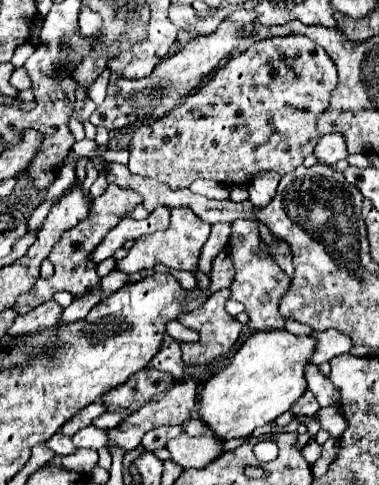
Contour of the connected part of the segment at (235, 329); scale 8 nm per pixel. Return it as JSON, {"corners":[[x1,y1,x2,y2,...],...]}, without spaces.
{"corners":[[222,288,218,290,216,294,212,294,212,298,198,310,194,312,188,312,184,316,180,316,180,322,184,326,190,326,194,330,198,330,200,334,200,340,198,342,180,342,180,348,182,348,182,360,186,366,200,366,200,364,210,364,214,362,216,358,220,356,226,356,232,346,236,344,238,336,240,336,240,330,242,330,242,324,236,322,228,312,226,312,226,300,230,298,230,288]]}

